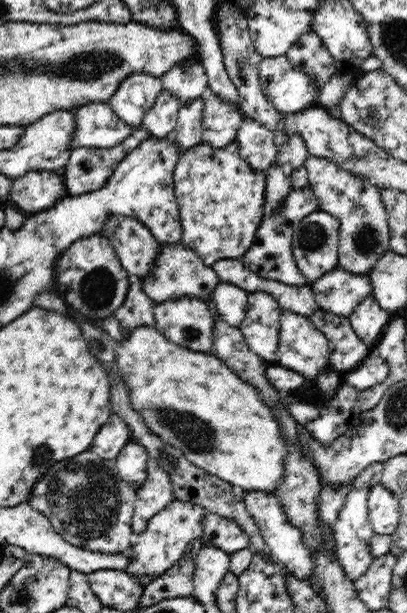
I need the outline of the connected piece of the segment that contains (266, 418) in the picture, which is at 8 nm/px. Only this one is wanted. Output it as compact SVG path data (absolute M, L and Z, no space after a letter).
M135 327L116 343L116 362L127 384L131 406L143 416L153 434L180 449L186 458L207 473L228 481L240 492L275 491L283 477L287 443L281 434L279 420L271 407L259 397L257 388L237 376L212 353L191 351L168 340L157 328Z

